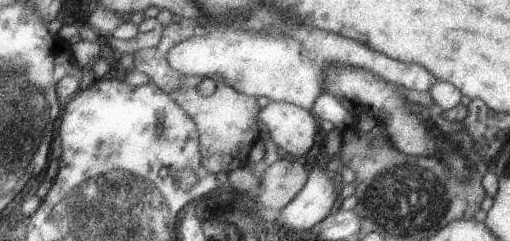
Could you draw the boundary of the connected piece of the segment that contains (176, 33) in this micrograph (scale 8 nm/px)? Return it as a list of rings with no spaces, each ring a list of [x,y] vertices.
[[[182,19],[179,23],[170,22],[164,27],[159,46],[141,49],[134,58],[136,69],[149,76],[149,80],[158,84],[168,92],[198,124],[202,146],[203,166],[212,173],[219,174],[243,168],[251,162],[250,152],[254,143],[264,136],[262,125],[258,120],[259,111],[262,109],[257,102],[257,97],[246,95],[228,85],[220,75],[215,77],[217,90],[210,96],[204,97],[198,86],[203,82],[203,77],[191,76],[176,71],[168,61],[169,51],[180,42],[189,40],[194,36],[207,33],[208,28],[199,19]]]

